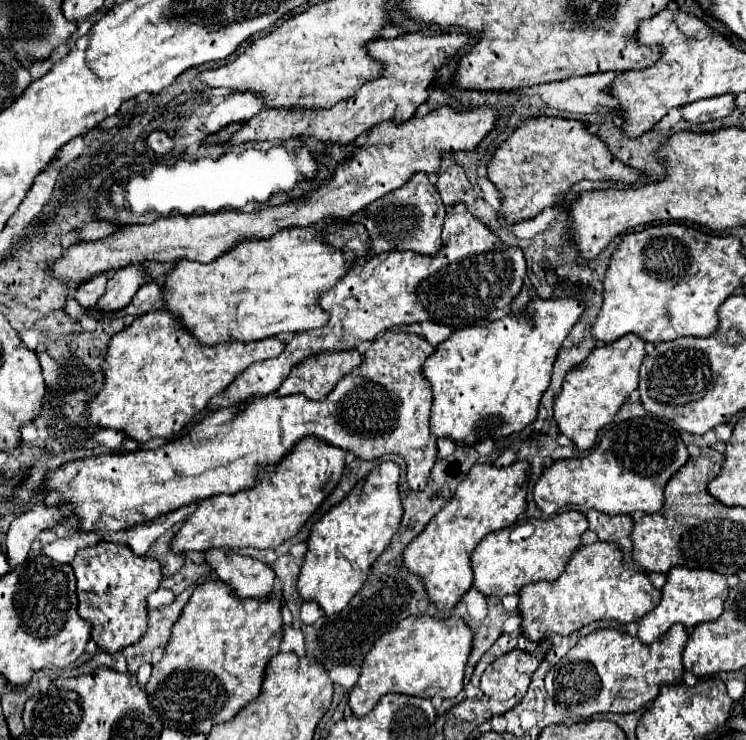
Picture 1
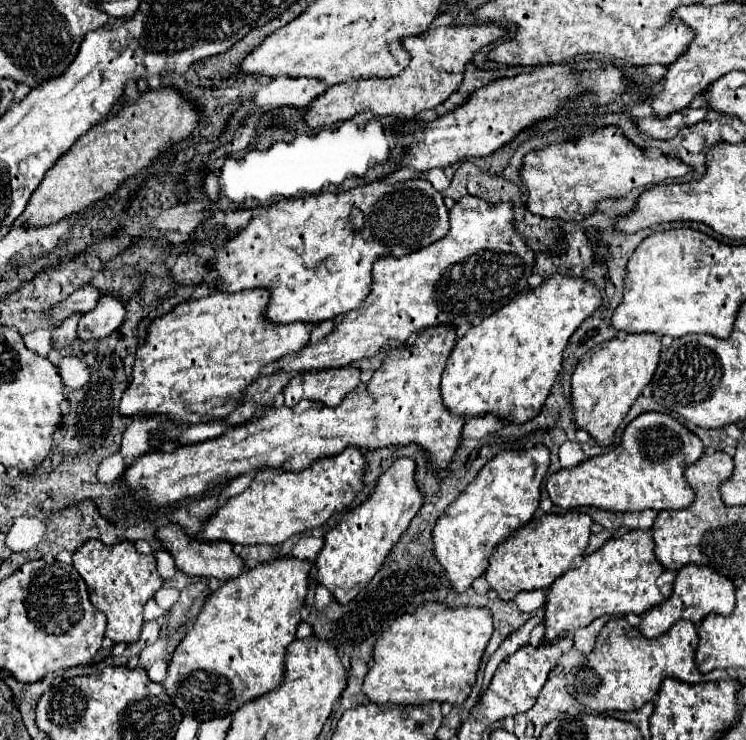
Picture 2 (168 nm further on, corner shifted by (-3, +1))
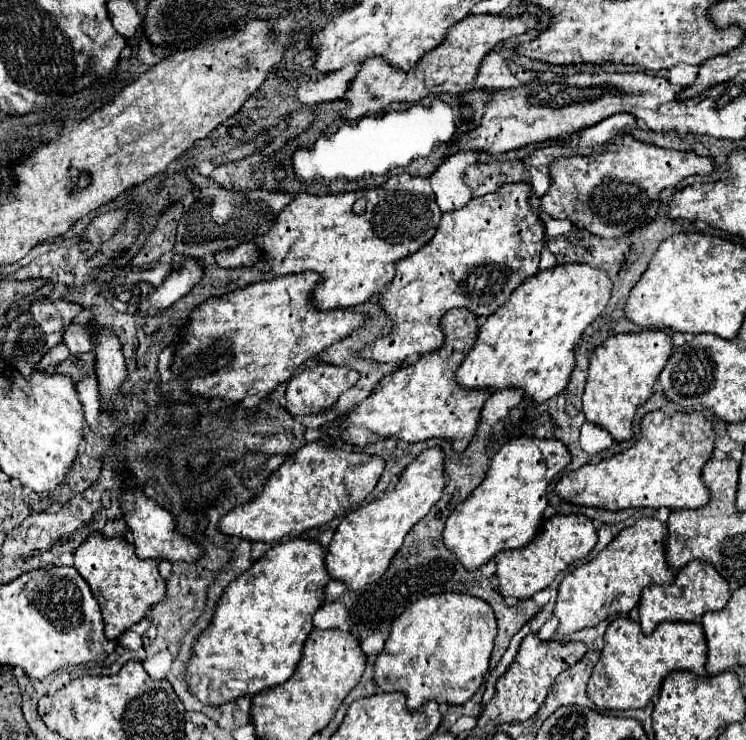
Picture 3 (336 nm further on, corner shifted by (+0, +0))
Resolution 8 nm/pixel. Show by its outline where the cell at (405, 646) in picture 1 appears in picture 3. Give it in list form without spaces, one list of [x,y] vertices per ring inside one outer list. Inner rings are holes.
[[[459,593],[423,597],[393,621],[385,647],[375,659],[373,681],[381,691],[405,693],[409,709],[427,701],[463,705],[481,687],[495,635],[495,615],[483,599]]]

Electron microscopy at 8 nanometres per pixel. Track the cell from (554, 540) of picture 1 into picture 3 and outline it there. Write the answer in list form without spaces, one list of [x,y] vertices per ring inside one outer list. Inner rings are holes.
[[[553,515],[547,519],[537,537],[521,549],[509,549],[495,555],[497,571],[495,577],[499,581],[499,593],[503,597],[529,599],[537,591],[547,589],[557,573],[565,571],[573,561],[583,559],[597,543],[597,533],[589,517],[585,515]]]

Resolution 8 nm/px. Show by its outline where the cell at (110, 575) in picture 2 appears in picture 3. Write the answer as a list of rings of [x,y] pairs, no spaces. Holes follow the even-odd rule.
[[[91,533],[75,551],[75,569],[99,601],[107,639],[123,635],[147,615],[151,605],[157,605],[165,597],[165,581],[159,575],[157,563],[153,559],[139,559],[133,545],[121,537],[105,539],[101,533]]]

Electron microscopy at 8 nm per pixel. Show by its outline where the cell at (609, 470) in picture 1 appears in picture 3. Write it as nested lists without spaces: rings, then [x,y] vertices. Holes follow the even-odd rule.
[[[651,411],[641,419],[639,437],[633,447],[563,475],[555,485],[555,493],[567,503],[607,511],[627,507],[697,509],[709,501],[709,489],[701,479],[701,469],[711,459],[713,441],[713,427],[701,413],[667,415],[665,411]]]

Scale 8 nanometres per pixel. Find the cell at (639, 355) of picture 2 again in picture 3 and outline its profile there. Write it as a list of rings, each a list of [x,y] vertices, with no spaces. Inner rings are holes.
[[[639,331],[609,337],[599,345],[591,359],[587,371],[587,383],[583,391],[583,415],[587,421],[611,433],[613,441],[631,439],[631,423],[637,407],[641,407],[653,393],[653,385],[673,351],[671,337],[663,331]]]

